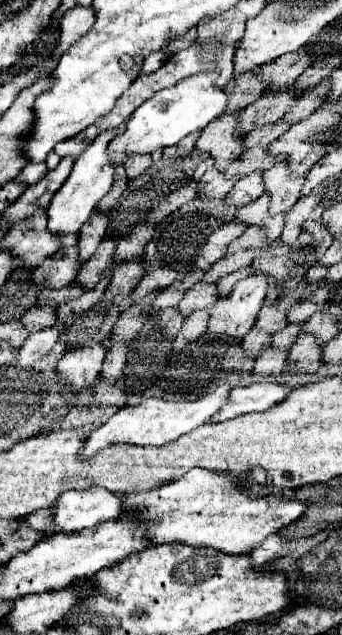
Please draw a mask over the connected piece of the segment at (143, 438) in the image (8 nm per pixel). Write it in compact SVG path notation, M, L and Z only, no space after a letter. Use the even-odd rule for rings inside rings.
M222 384L212 394L206 394L196 400L172 402L172 400L164 400L164 398L148 398L138 406L124 406L104 426L100 426L98 430L94 430L90 434L90 438L86 440L86 448L80 452L80 456L88 458L88 456L96 454L100 448L110 446L110 444L120 444L120 442L140 444L140 446L162 446L166 442L172 442L172 440L180 438L182 434L192 432L194 428L200 428L202 424L210 422L210 418L224 404L228 404L230 392L232 392L232 388L228 384Z

